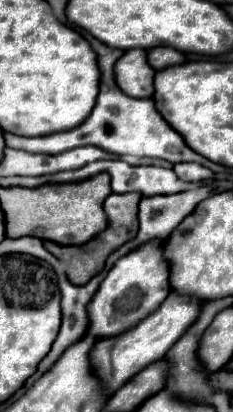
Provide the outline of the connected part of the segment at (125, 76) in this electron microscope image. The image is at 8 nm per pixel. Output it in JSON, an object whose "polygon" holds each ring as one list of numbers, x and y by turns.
{"polygon":[[128,50,114,66,120,90,132,98,152,98,154,70,148,64,146,50]]}

